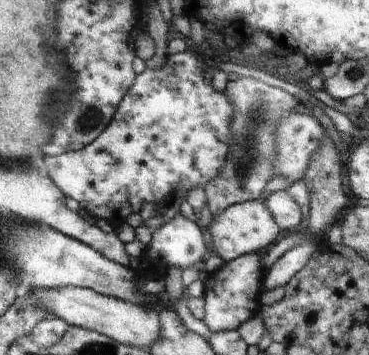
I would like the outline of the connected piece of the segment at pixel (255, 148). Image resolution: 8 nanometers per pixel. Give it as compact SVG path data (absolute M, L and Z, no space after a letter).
M241 76L235 81L229 81L224 93L237 106L237 116L231 121L233 142L229 145L229 156L225 166L204 187L212 215L232 204L258 200L266 183L279 171L275 166L275 160L279 157L278 123L290 112L296 112L301 108L300 99L270 80Z

